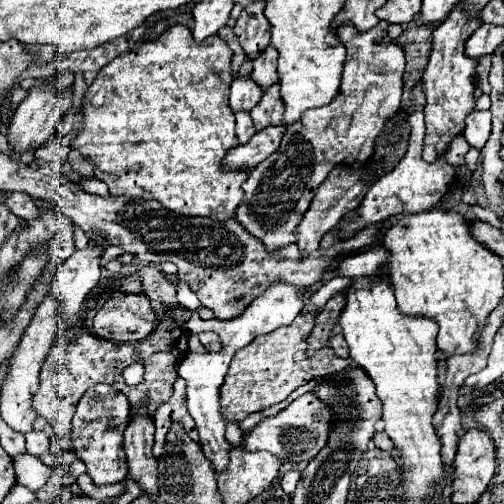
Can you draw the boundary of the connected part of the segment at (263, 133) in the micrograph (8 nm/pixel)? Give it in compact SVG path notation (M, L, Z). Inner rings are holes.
M267 126L255 132L247 144L239 144L227 152L227 166L235 170L253 170L259 162L263 162L279 148L283 134L285 126Z

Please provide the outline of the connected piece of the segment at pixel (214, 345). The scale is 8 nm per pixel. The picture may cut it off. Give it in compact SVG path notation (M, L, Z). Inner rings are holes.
M202 332L199 334L199 340L207 352L219 351L221 349L220 338L215 332Z

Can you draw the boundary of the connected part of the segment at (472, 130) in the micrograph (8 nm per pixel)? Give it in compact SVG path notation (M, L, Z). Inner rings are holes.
M473 110L465 120L463 136L473 148L483 148L491 134L491 112L489 110Z

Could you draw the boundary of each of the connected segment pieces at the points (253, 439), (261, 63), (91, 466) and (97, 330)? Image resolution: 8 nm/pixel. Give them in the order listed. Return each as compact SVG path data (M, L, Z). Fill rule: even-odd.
M303 394L279 414L269 416L261 420L261 424L257 424L255 428L243 432L241 444L237 448L245 452L267 450L279 456L283 462L291 462L293 468L303 470L307 462L327 444L327 434L329 434L329 414L325 406L315 398L315 394Z
M269 44L259 54L259 58L255 58L255 62L253 62L253 74L251 74L251 78L255 82L259 82L259 86L263 86L263 90L267 90L271 84L279 82L277 80L279 76L277 76L275 62L277 62L277 50L273 48L273 44Z
M95 384L77 404L77 412L73 418L71 444L73 452L79 460L85 462L87 474L93 478L97 486L109 482L121 482L127 476L127 458L123 450L123 434L131 412L131 402L127 396L117 392L111 384Z
M107 290L109 298L103 302L103 306L97 310L91 332L99 338L119 342L119 344L135 344L145 340L157 326L157 314L145 294L127 294L123 290Z

